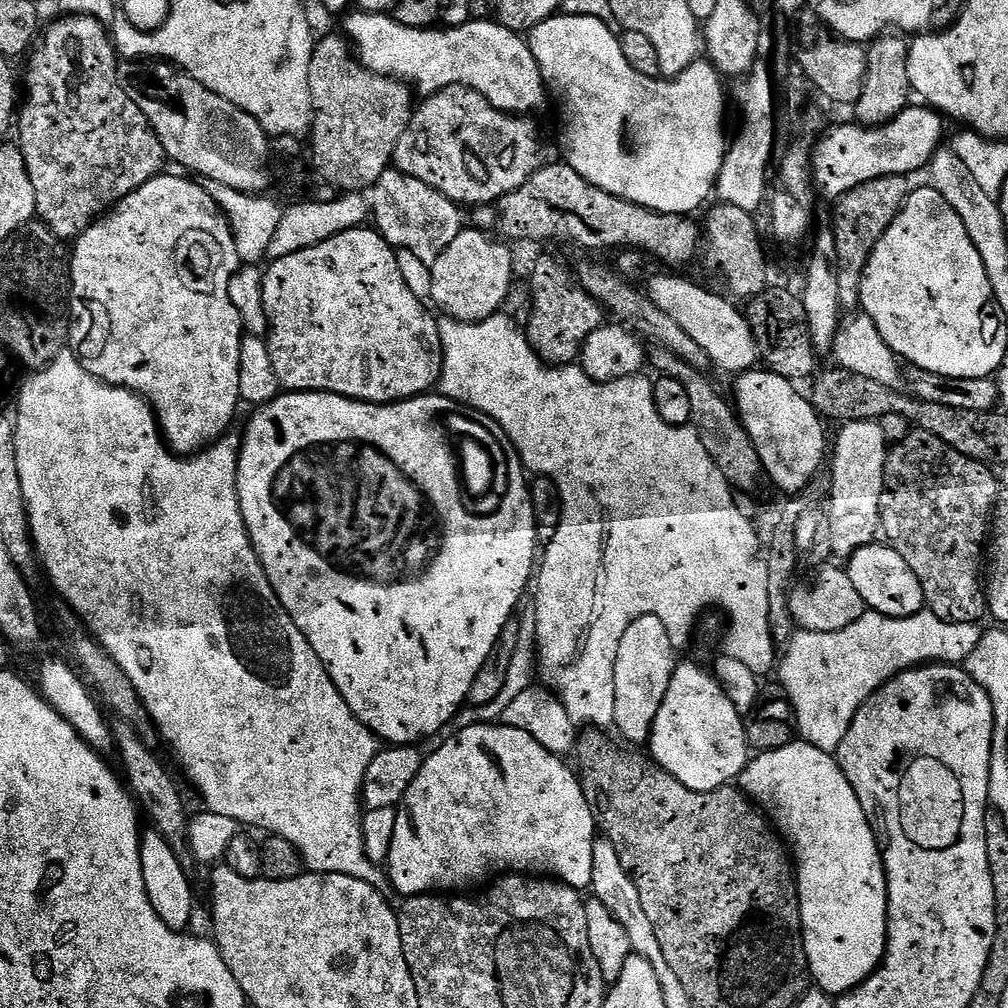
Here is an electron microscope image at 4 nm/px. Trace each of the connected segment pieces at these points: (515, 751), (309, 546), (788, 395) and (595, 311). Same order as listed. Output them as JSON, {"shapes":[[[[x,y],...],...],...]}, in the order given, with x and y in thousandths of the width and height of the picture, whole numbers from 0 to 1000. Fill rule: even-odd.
{"shapes":[[[[500,717],[491,718],[471,718],[465,722],[458,722],[449,725],[449,730],[445,732],[441,738],[437,738],[429,747],[424,747],[421,750],[421,758],[415,764],[415,772],[411,772],[411,776],[407,776],[407,784],[401,790],[399,795],[400,801],[405,801],[405,810],[401,808],[394,809],[393,818],[391,819],[391,836],[387,839],[387,847],[385,848],[385,856],[383,858],[383,864],[385,864],[385,869],[389,872],[389,877],[398,885],[398,890],[404,891],[407,889],[420,889],[422,887],[448,887],[453,883],[451,881],[464,881],[467,877],[472,877],[475,873],[480,873],[483,871],[487,865],[494,865],[492,867],[500,867],[507,863],[512,867],[531,867],[533,870],[539,871],[551,871],[559,877],[563,877],[564,880],[572,883],[583,883],[587,879],[587,864],[589,863],[589,845],[588,837],[593,831],[593,822],[589,812],[585,808],[585,800],[581,796],[581,788],[577,784],[575,779],[575,771],[566,761],[563,762],[560,759],[561,755],[557,751],[552,750],[548,746],[543,746],[541,742],[534,736],[530,736],[530,732],[526,732],[526,728],[522,728],[522,724],[510,724],[506,720],[502,720]]],[[[283,388],[283,389],[282,389],[282,390],[281,390],[281,391],[279,391],[279,392],[277,392],[277,393],[273,393],[273,395],[272,395],[272,396],[271,396],[271,397],[269,397],[269,399],[267,399],[267,401],[260,401],[260,402],[257,402],[257,404],[255,404],[255,405],[254,405],[254,406],[253,406],[253,408],[251,408],[251,409],[254,409],[254,410],[252,410],[252,411],[251,411],[251,413],[250,413],[250,414],[248,414],[248,415],[247,415],[247,417],[246,417],[246,426],[244,426],[244,427],[243,427],[243,429],[240,429],[240,439],[239,439],[239,441],[238,441],[238,461],[237,461],[237,462],[236,462],[236,478],[235,478],[235,479],[234,479],[234,481],[235,481],[235,482],[236,482],[236,494],[237,494],[237,495],[238,495],[238,505],[239,505],[239,506],[240,506],[240,514],[241,514],[241,515],[242,515],[242,521],[243,521],[243,522],[244,522],[244,526],[245,526],[245,527],[246,527],[246,533],[247,533],[247,534],[248,534],[248,535],[249,535],[249,536],[250,536],[250,541],[251,541],[251,542],[252,542],[252,546],[253,546],[253,547],[254,547],[254,549],[255,549],[255,550],[256,550],[256,554],[257,554],[257,555],[258,555],[258,557],[259,557],[259,558],[260,558],[260,562],[261,562],[261,563],[262,563],[262,564],[263,564],[263,565],[264,565],[264,573],[268,573],[268,581],[272,581],[272,589],[276,589],[276,593],[277,593],[277,594],[278,594],[278,596],[279,596],[279,597],[280,597],[280,601],[281,601],[281,602],[282,602],[282,604],[283,604],[283,605],[284,605],[284,609],[288,609],[288,613],[292,613],[292,621],[296,621],[296,625],[300,625],[300,629],[301,629],[301,630],[302,630],[302,632],[303,632],[303,633],[304,633],[304,637],[308,637],[308,641],[309,641],[309,642],[310,642],[310,644],[311,644],[311,645],[312,645],[312,649],[315,649],[315,653],[316,653],[316,654],[317,654],[317,656],[318,656],[318,657],[320,657],[320,659],[321,659],[321,660],[323,660],[323,661],[324,661],[324,662],[325,662],[325,668],[326,668],[326,669],[327,669],[327,673],[328,673],[328,674],[329,674],[329,676],[330,676],[330,677],[331,677],[331,681],[335,681],[335,688],[339,688],[339,692],[343,692],[343,700],[347,700],[347,704],[348,704],[348,705],[349,705],[349,707],[350,707],[350,708],[351,708],[351,712],[355,712],[355,716],[359,716],[359,720],[363,720],[363,721],[364,721],[364,722],[366,722],[366,724],[367,724],[367,725],[368,725],[368,726],[369,726],[369,727],[370,727],[370,728],[372,728],[372,730],[373,730],[373,732],[374,732],[374,734],[376,734],[376,735],[378,735],[378,736],[380,736],[380,737],[381,737],[381,738],[382,738],[382,739],[385,739],[385,740],[413,740],[413,739],[416,739],[416,738],[417,738],[417,737],[418,737],[418,736],[417,736],[417,735],[416,735],[416,734],[421,734],[421,733],[423,733],[423,732],[424,732],[424,730],[433,730],[433,729],[435,729],[435,728],[436,728],[436,726],[437,726],[437,725],[438,725],[438,724],[439,724],[439,722],[440,722],[440,721],[442,721],[442,720],[443,720],[443,718],[445,718],[445,719],[447,719],[447,718],[448,718],[448,717],[449,717],[449,715],[451,715],[451,712],[452,712],[452,707],[453,707],[453,706],[455,706],[455,705],[457,705],[457,703],[459,703],[459,702],[460,702],[460,701],[461,701],[461,698],[462,698],[462,695],[463,695],[463,693],[464,693],[464,689],[465,689],[465,688],[466,688],[466,681],[467,681],[467,680],[468,680],[468,678],[469,678],[469,677],[470,677],[470,673],[471,673],[471,672],[472,672],[472,670],[473,670],[473,669],[474,669],[474,665],[478,665],[478,657],[482,657],[482,653],[483,653],[483,652],[484,652],[484,650],[485,650],[485,649],[486,649],[486,645],[490,645],[490,641],[491,641],[491,640],[492,640],[492,638],[493,638],[493,637],[494,637],[494,633],[495,633],[495,632],[496,632],[496,630],[497,630],[497,629],[498,629],[498,625],[499,625],[499,624],[500,624],[500,623],[501,623],[501,622],[502,622],[502,621],[503,621],[503,619],[504,619],[504,618],[505,618],[505,617],[506,617],[506,616],[507,616],[507,615],[508,615],[508,614],[509,614],[509,611],[508,611],[508,606],[510,606],[510,605],[511,605],[511,603],[512,603],[512,598],[514,598],[514,597],[515,597],[515,595],[516,595],[516,590],[518,590],[518,589],[519,589],[519,587],[520,587],[520,582],[522,582],[522,581],[523,581],[523,579],[524,579],[524,582],[525,582],[525,579],[526,579],[526,576],[527,576],[527,575],[528,575],[528,574],[529,574],[529,571],[530,571],[530,556],[529,556],[529,560],[528,560],[528,544],[529,544],[529,545],[530,545],[530,540],[529,540],[529,537],[528,537],[528,536],[527,536],[527,535],[526,535],[526,533],[527,533],[527,532],[528,532],[528,531],[529,531],[529,528],[530,528],[530,521],[529,521],[529,518],[528,518],[528,499],[527,499],[527,498],[526,498],[526,490],[525,490],[525,489],[524,489],[524,482],[525,482],[525,477],[524,477],[524,476],[523,476],[523,475],[521,475],[521,476],[520,476],[520,472],[521,472],[521,473],[522,473],[522,468],[521,468],[521,465],[520,465],[520,464],[519,464],[519,463],[511,463],[511,464],[510,464],[510,465],[509,465],[509,468],[508,468],[508,469],[507,469],[507,477],[506,477],[506,480],[505,480],[505,488],[506,488],[506,491],[504,491],[504,493],[503,493],[503,497],[504,497],[504,500],[501,500],[501,501],[500,501],[500,508],[496,508],[496,512],[488,512],[488,516],[470,516],[470,517],[467,517],[467,515],[466,515],[466,514],[463,514],[463,513],[462,513],[462,512],[461,512],[461,511],[460,511],[460,509],[459,509],[459,507],[458,507],[458,505],[457,505],[457,499],[458,499],[458,494],[457,494],[457,493],[456,493],[456,482],[457,482],[457,480],[456,480],[456,477],[455,477],[455,476],[454,476],[454,474],[452,474],[452,473],[451,473],[451,472],[450,472],[450,469],[449,469],[449,459],[448,459],[448,457],[447,457],[447,452],[446,452],[446,446],[445,446],[445,445],[444,445],[444,436],[443,436],[443,435],[442,435],[442,434],[440,434],[440,433],[439,433],[439,431],[438,431],[438,429],[438,429],[438,426],[436,426],[436,425],[432,425],[432,424],[431,424],[431,423],[427,423],[427,422],[426,422],[426,421],[424,421],[424,420],[422,420],[422,419],[423,419],[423,418],[424,418],[424,415],[425,415],[425,413],[426,413],[426,411],[427,411],[427,410],[428,410],[428,409],[429,409],[429,410],[436,410],[436,411],[437,411],[437,410],[438,410],[438,406],[438,406],[438,404],[439,404],[439,403],[442,403],[442,399],[443,399],[443,398],[444,398],[444,394],[442,394],[442,393],[438,393],[438,392],[436,392],[436,391],[431,391],[431,392],[430,392],[430,393],[431,393],[431,394],[428,394],[428,393],[429,393],[429,392],[427,392],[427,391],[422,391],[422,392],[420,392],[420,393],[409,393],[409,394],[408,394],[408,395],[407,395],[407,396],[405,396],[405,397],[394,397],[394,398],[393,398],[393,400],[391,400],[391,401],[364,401],[364,400],[363,400],[363,399],[359,399],[359,398],[358,398],[358,397],[348,397],[348,396],[347,396],[347,395],[343,395],[343,394],[342,394],[342,393],[336,393],[336,392],[335,392],[335,391],[331,391],[331,390],[330,390],[330,389],[287,389],[287,388]],[[421,420],[422,420],[422,421],[421,421]],[[417,421],[418,421],[418,423],[419,423],[419,422],[420,422],[420,421],[421,421],[421,422],[420,422],[420,425],[419,425],[419,427],[420,427],[420,428],[421,428],[421,434],[417,434],[417,433],[416,433],[416,431],[415,431],[415,430],[413,430],[413,427],[412,427],[412,425],[413,425],[413,424],[415,424],[415,423],[416,423],[416,422],[417,422]],[[524,536],[525,536],[525,537],[524,537]],[[524,574],[525,574],[525,575],[524,575]]],[[[743,367],[735,369],[729,374],[730,399],[728,405],[732,410],[733,418],[750,443],[754,461],[760,472],[767,476],[776,487],[781,490],[791,490],[804,479],[814,467],[813,459],[818,459],[819,444],[817,448],[817,425],[814,414],[806,402],[801,392],[793,393],[790,390],[791,382],[787,378],[776,375],[771,369],[765,367]]],[[[544,254],[529,264],[526,289],[528,310],[522,318],[524,342],[532,348],[532,354],[545,363],[568,360],[579,345],[581,335],[600,320],[599,307],[575,287],[565,270]]]]}

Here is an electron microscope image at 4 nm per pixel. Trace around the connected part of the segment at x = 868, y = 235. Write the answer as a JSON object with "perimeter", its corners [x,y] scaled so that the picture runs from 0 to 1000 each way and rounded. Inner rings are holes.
{"perimeter":[[[880,175],[867,177],[867,181],[859,181],[838,194],[834,194],[829,206],[829,243],[831,244],[831,296],[834,307],[845,308],[853,300],[853,281],[857,275],[857,266],[861,263],[867,244],[879,232],[883,220],[891,213],[901,197],[903,189],[902,176]]]}

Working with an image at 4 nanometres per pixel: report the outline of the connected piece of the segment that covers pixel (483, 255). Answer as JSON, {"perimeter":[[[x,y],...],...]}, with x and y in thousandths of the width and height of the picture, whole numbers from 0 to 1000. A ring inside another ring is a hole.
{"perimeter":[[[457,228],[454,236],[438,248],[438,252],[427,264],[429,273],[429,292],[428,301],[433,301],[432,309],[439,312],[445,317],[462,319],[463,321],[473,321],[482,315],[493,313],[500,305],[502,292],[508,287],[510,275],[508,275],[508,250],[503,241],[495,237],[487,238],[487,233],[481,232],[476,228]]]}

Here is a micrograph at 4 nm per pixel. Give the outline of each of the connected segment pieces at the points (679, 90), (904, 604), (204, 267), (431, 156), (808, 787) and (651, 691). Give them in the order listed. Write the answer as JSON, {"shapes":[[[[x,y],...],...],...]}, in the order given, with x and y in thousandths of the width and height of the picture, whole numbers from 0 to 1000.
{"shapes":[[[[553,14],[547,16],[545,20],[539,20],[534,26],[530,26],[528,31],[523,33],[522,39],[530,58],[536,66],[536,72],[540,78],[543,90],[552,99],[556,99],[556,119],[560,124],[556,127],[556,143],[560,146],[559,162],[563,163],[574,175],[581,177],[589,185],[593,185],[598,190],[609,192],[618,198],[629,200],[633,204],[643,206],[646,210],[657,210],[661,214],[677,214],[687,212],[689,206],[699,205],[698,197],[707,193],[710,178],[715,169],[720,150],[720,135],[718,139],[718,87],[716,76],[710,67],[698,58],[692,58],[677,73],[666,77],[648,77],[633,73],[617,58],[615,41],[612,33],[607,33],[603,29],[604,25],[598,20],[588,16],[564,16],[563,14]]],[[[866,538],[850,546],[840,557],[839,566],[843,577],[847,577],[847,585],[851,585],[858,600],[866,607],[876,611],[906,611],[907,608],[918,602],[917,586],[907,569],[907,565],[903,565],[903,562],[899,562],[896,554],[880,539]]],[[[160,173],[149,181],[145,181],[137,188],[133,188],[125,196],[121,196],[114,206],[103,211],[94,222],[88,224],[80,234],[76,234],[69,250],[71,260],[71,324],[69,341],[73,346],[79,362],[91,373],[97,374],[105,381],[115,385],[134,387],[142,393],[155,410],[155,419],[159,422],[161,436],[176,452],[189,452],[202,447],[208,440],[214,439],[227,428],[230,416],[234,413],[234,404],[239,404],[236,387],[236,363],[238,348],[243,335],[243,327],[238,319],[236,308],[232,308],[232,300],[228,300],[228,280],[240,259],[232,244],[230,225],[221,212],[215,213],[214,201],[202,188],[201,182],[193,178],[182,179],[179,175]]],[[[440,83],[426,99],[418,103],[416,100],[399,137],[395,137],[389,163],[392,170],[423,181],[423,185],[442,192],[442,196],[452,202],[488,204],[502,192],[517,187],[538,166],[536,139],[524,119],[527,118],[516,113],[495,111],[477,91],[471,91],[463,83]]],[[[795,733],[775,742],[747,749],[738,765],[734,767],[732,778],[737,789],[745,792],[761,807],[765,816],[772,822],[773,828],[784,838],[784,845],[789,853],[790,887],[794,891],[794,920],[798,922],[798,945],[802,951],[802,962],[809,979],[814,984],[820,984],[826,990],[832,990],[837,985],[844,984],[873,959],[873,953],[876,952],[877,943],[881,938],[881,876],[877,865],[875,837],[872,832],[869,834],[869,825],[865,822],[864,815],[861,814],[862,807],[855,800],[851,788],[847,788],[847,780],[843,780],[843,776],[834,764],[828,749],[824,746],[812,744],[812,740],[804,740]]],[[[638,611],[633,613],[629,617],[625,617],[625,621],[621,621],[621,629],[617,629],[617,637],[613,637],[613,649],[611,650],[611,656],[609,657],[609,712],[607,713],[610,725],[615,725],[621,733],[624,734],[624,739],[635,740],[631,738],[642,739],[647,729],[647,721],[649,720],[649,712],[653,712],[653,704],[657,700],[657,694],[661,692],[661,685],[665,685],[665,673],[667,667],[671,664],[673,658],[672,644],[669,642],[668,632],[665,630],[665,624],[661,621],[657,621],[657,617],[653,613],[648,611]]]]}

